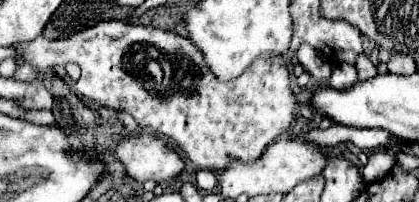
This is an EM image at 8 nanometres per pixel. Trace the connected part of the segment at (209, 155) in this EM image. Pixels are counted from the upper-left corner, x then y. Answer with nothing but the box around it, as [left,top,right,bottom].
[16,21,313,171]

